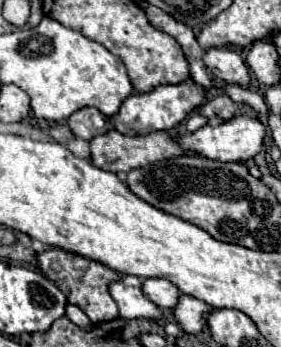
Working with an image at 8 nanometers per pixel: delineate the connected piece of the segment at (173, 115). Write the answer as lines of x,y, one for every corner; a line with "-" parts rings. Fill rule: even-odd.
186,79
176,85
158,85
148,93
134,93
130,95
118,115
112,117
114,129
122,135
142,135
150,131
170,131
174,125
178,125
188,113
192,113
196,107
204,103
206,95
186,95

